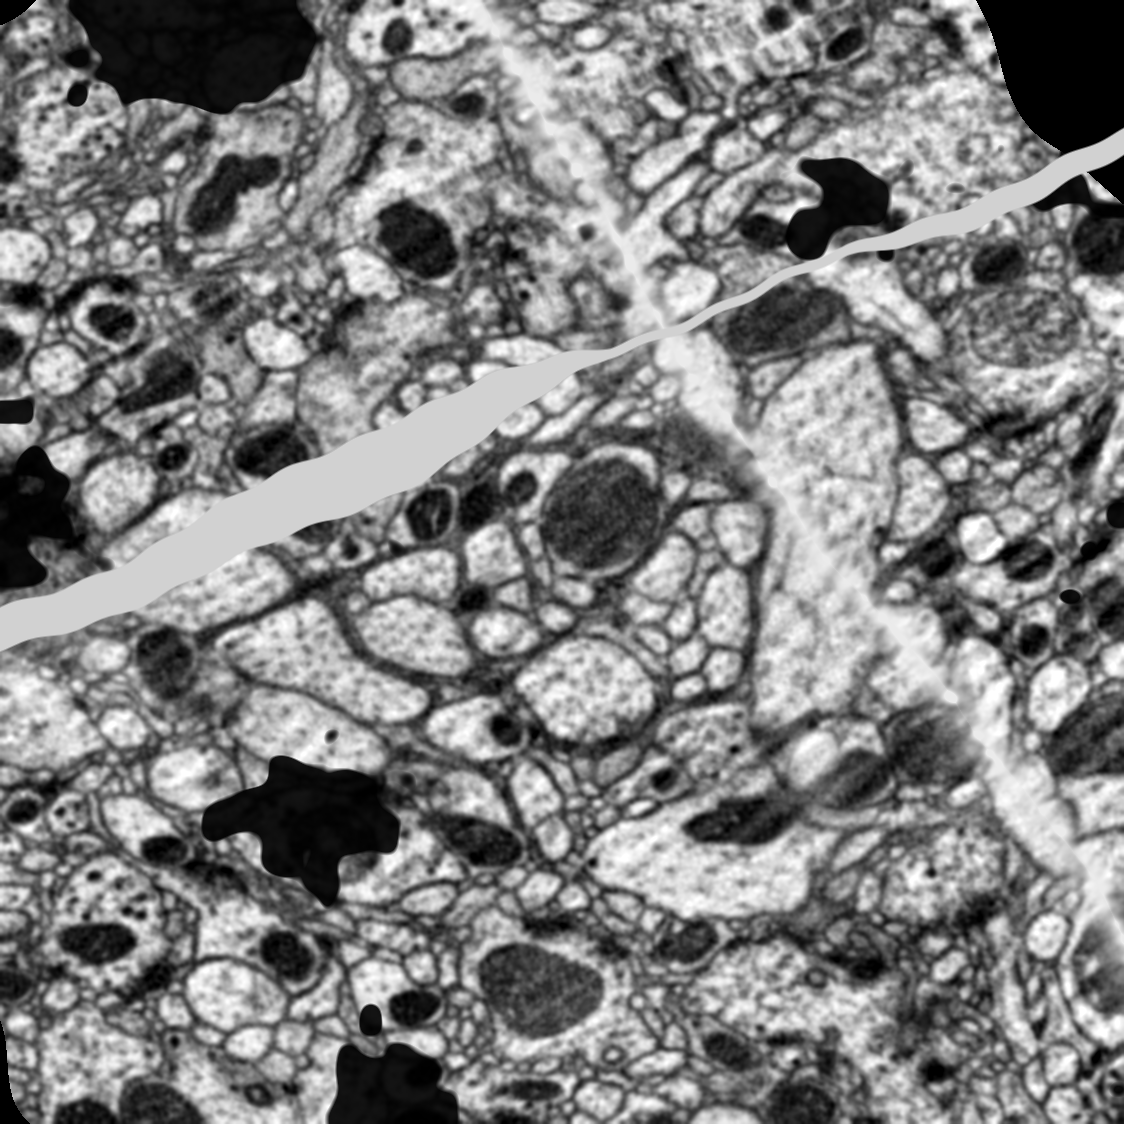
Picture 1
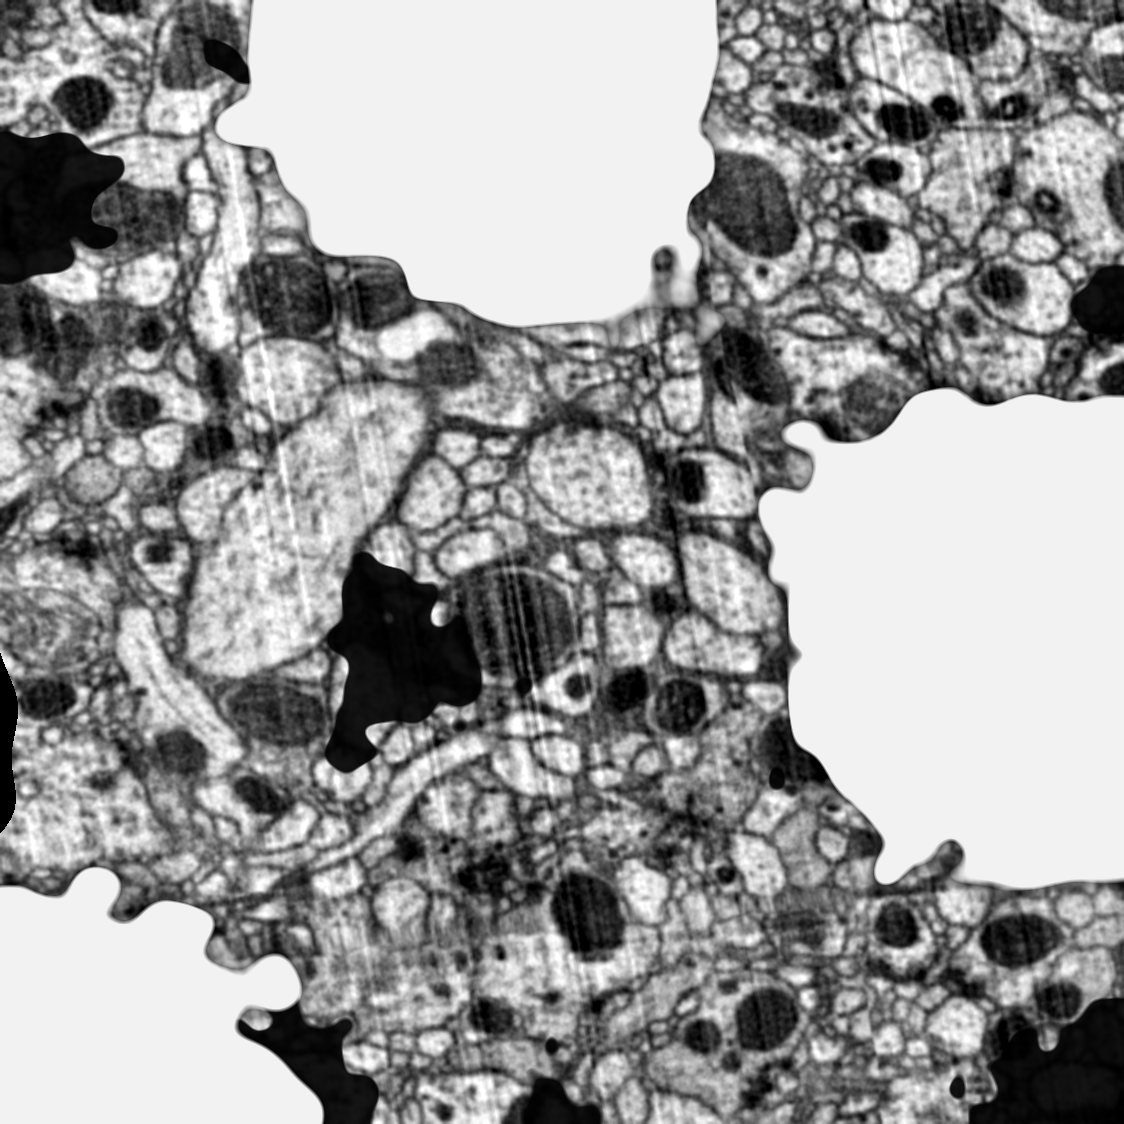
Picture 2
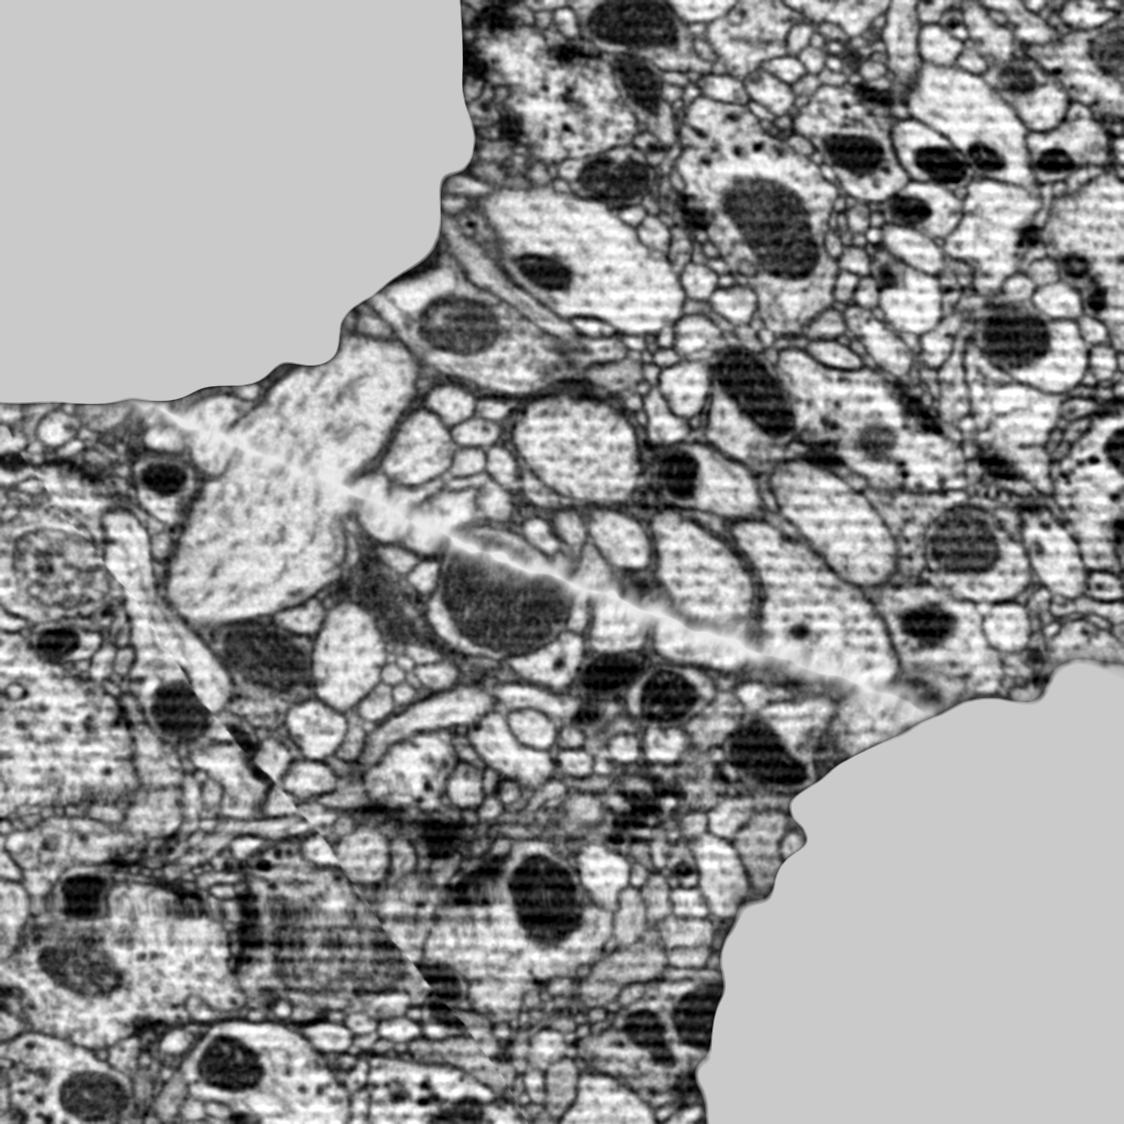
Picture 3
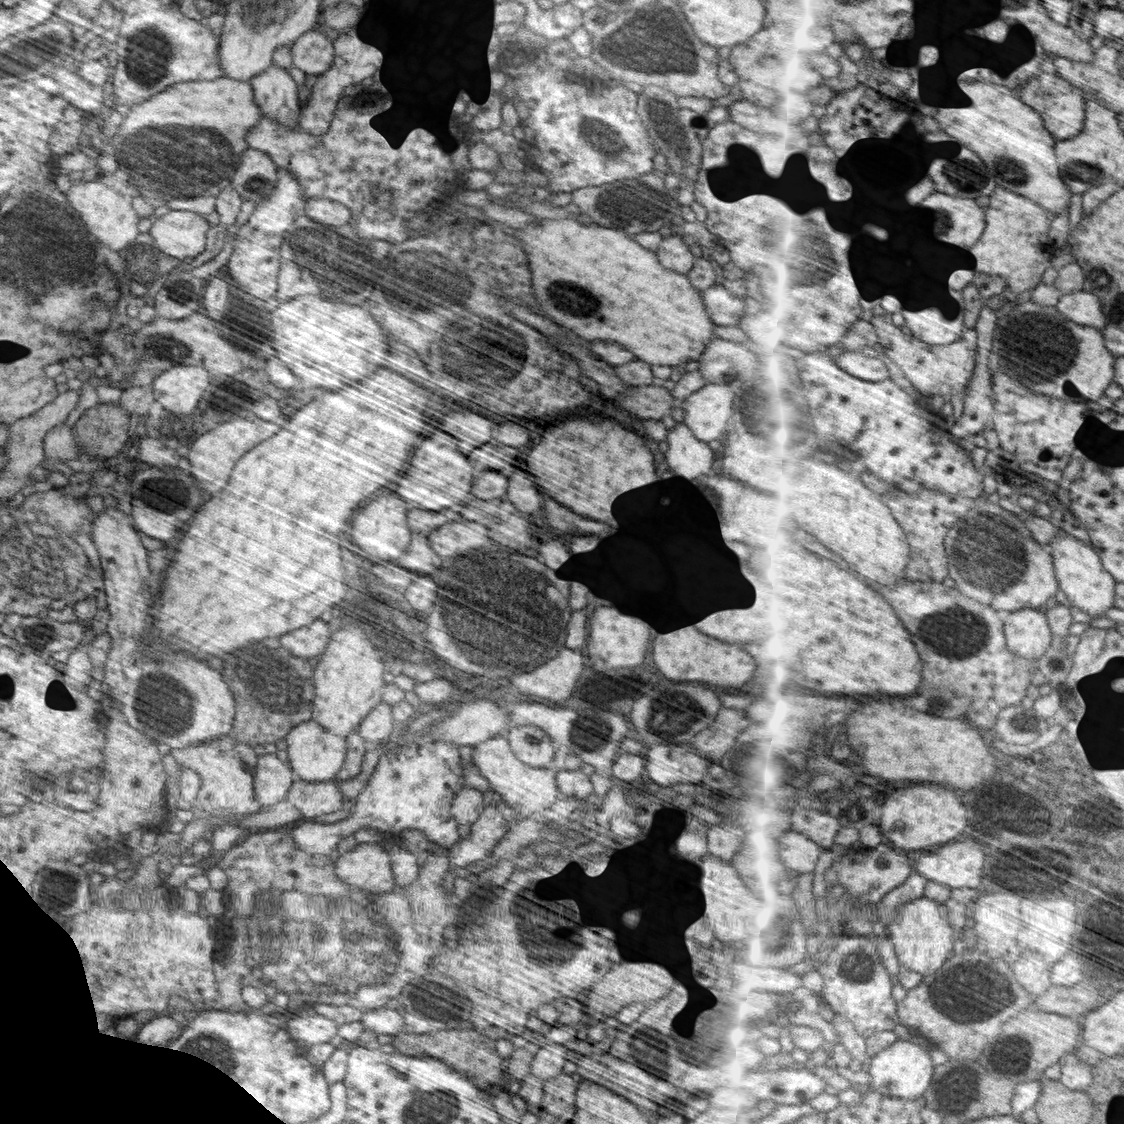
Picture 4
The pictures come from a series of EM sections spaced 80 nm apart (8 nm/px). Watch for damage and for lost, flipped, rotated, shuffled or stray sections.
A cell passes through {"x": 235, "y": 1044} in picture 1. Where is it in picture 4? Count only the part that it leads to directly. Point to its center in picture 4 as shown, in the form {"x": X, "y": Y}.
{"x": 1082, "y": 308}

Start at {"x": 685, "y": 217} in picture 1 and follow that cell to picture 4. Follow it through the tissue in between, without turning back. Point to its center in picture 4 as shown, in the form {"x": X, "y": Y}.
{"x": 314, "y": 799}

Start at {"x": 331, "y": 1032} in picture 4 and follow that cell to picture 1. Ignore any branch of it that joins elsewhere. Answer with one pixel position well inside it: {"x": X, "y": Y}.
{"x": 565, "y": 11}

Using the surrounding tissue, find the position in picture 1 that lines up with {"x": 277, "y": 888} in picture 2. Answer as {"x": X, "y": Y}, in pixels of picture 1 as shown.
{"x": 705, "y": 147}

